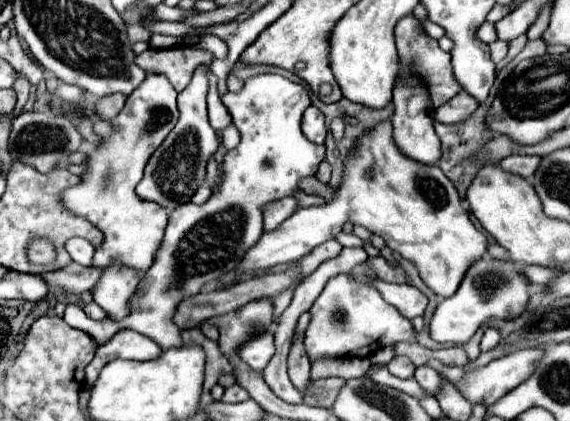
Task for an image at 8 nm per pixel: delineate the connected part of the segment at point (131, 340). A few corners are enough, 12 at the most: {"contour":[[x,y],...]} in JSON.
{"contour":[[118,330],[86,368],[92,386],[116,358],[154,360],[162,348],[134,330]]}

